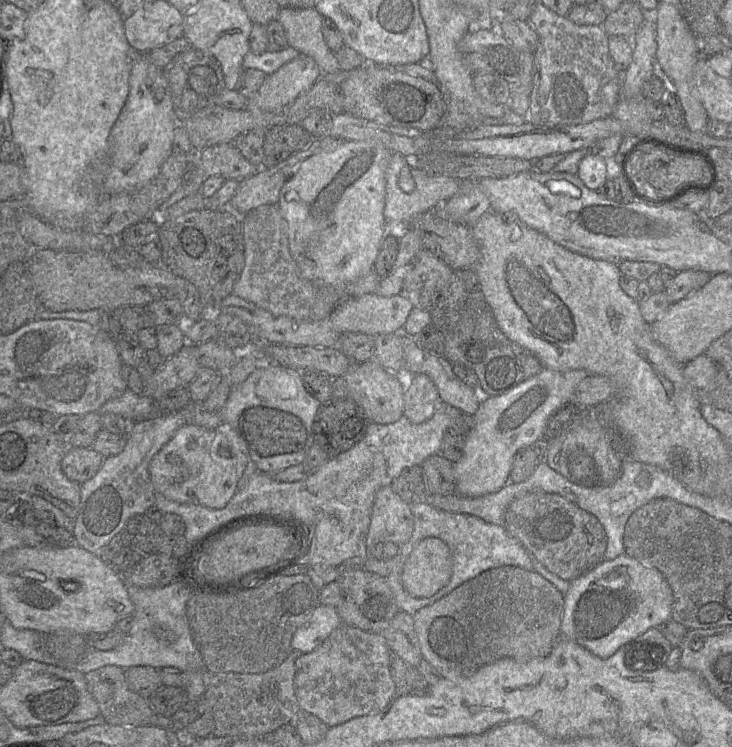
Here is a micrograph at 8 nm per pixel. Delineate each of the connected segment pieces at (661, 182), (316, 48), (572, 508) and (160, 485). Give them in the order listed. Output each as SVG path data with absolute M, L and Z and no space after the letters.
M644 144L634 152L626 163L630 178L639 172L658 192L658 196L669 196L686 183L706 185L713 176L713 168L702 154L670 151L653 144Z
M314 7L280 8L277 20L283 26L288 46L312 57L322 74L342 71L334 52L329 49L324 40L323 16Z
M535 491L517 497L507 508L503 526L533 558L568 581L604 559L607 536L602 524L594 515L558 494Z
M191 423L181 426L153 457L149 472L156 493L178 503L222 509L237 492L234 453L226 439L215 430Z

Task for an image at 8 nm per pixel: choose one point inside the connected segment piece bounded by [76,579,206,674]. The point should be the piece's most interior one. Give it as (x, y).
(166, 605)

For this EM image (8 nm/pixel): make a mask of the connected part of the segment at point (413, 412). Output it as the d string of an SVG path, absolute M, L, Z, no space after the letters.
M424 374L402 377L403 413L412 423L429 420L439 406L439 394L433 381Z

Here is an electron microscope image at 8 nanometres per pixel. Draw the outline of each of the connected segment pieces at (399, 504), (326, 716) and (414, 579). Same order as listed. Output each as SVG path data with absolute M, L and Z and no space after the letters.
M390 486L380 488L373 501L366 547L377 542L406 543L414 530L411 505L400 498Z
M341 625L318 648L297 659L294 688L300 710L317 716L328 728L356 717L381 712L397 695L390 672L390 648L382 634Z
M424 538L403 564L402 585L413 597L430 597L450 581L452 565L451 551L443 540Z

